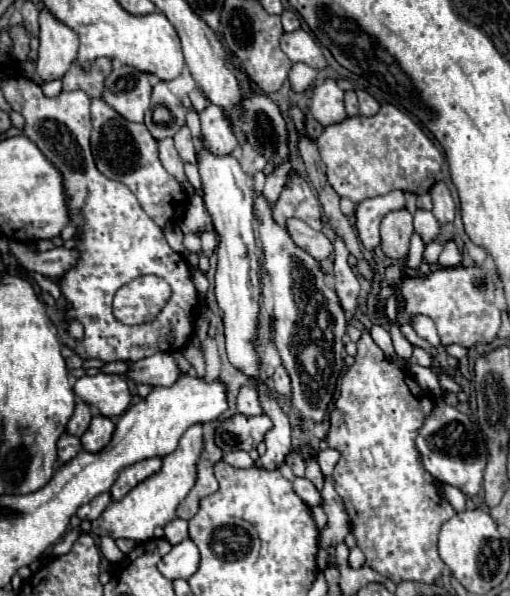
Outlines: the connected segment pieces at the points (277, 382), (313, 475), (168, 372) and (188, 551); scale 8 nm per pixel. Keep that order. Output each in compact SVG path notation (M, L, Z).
M279 366L273 374L273 388L279 392L279 394L285 394L289 396L291 394L291 382L289 382L289 376L285 372L283 366Z
M311 460L311 462L307 464L305 478L307 478L307 480L311 480L311 482L313 482L313 486L315 486L319 492L323 490L323 474L321 474L321 470L319 470L317 460Z
M157 352L149 358L137 360L129 374L135 382L145 382L153 386L173 386L185 372L181 372L171 352Z
M185 538L181 544L173 546L167 556L163 556L157 568L167 580L189 580L199 568L199 550L189 538Z

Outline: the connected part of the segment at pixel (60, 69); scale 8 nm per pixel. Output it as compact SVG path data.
M41 6L39 10L39 28L39 60L35 64L35 70L45 82L63 78L71 62L77 60L79 38L45 6Z

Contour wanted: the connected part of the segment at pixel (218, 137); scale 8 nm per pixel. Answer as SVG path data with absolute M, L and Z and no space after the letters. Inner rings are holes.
M209 104L201 114L201 134L205 138L205 148L213 156L227 156L233 152L233 148L239 144L229 128L227 116L221 112L221 108Z

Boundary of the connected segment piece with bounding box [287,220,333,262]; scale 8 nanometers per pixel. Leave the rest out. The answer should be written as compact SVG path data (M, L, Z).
M287 220L287 228L289 228L289 234L293 236L295 244L305 248L315 260L321 262L321 260L329 258L329 254L333 252L333 242L323 232L309 228L305 222Z

